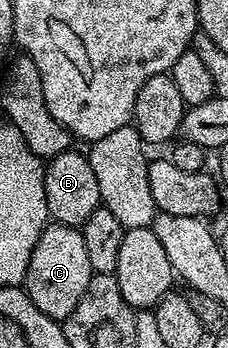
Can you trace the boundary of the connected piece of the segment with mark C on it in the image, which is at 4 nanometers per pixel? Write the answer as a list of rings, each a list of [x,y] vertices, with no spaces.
[[[49,224],[34,244],[22,286],[38,312],[46,312],[46,316],[63,320],[70,316],[70,312],[74,312],[74,308],[78,308],[78,300],[82,300],[92,275],[83,233],[75,226]]]

